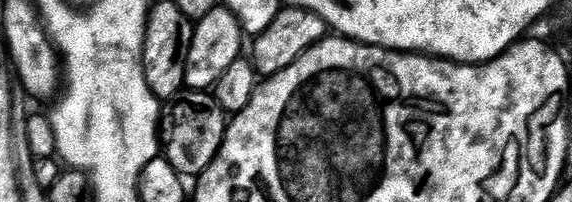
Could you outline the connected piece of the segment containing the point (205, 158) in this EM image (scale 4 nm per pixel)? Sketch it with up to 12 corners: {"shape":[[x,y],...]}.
{"shape":[[214,93],[162,107],[162,157],[187,180],[213,164],[229,116]]}

